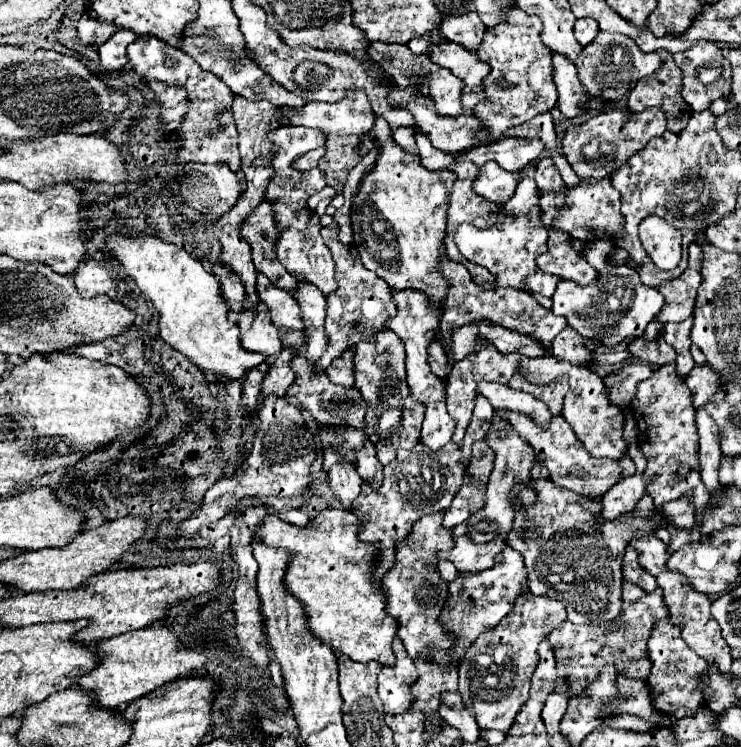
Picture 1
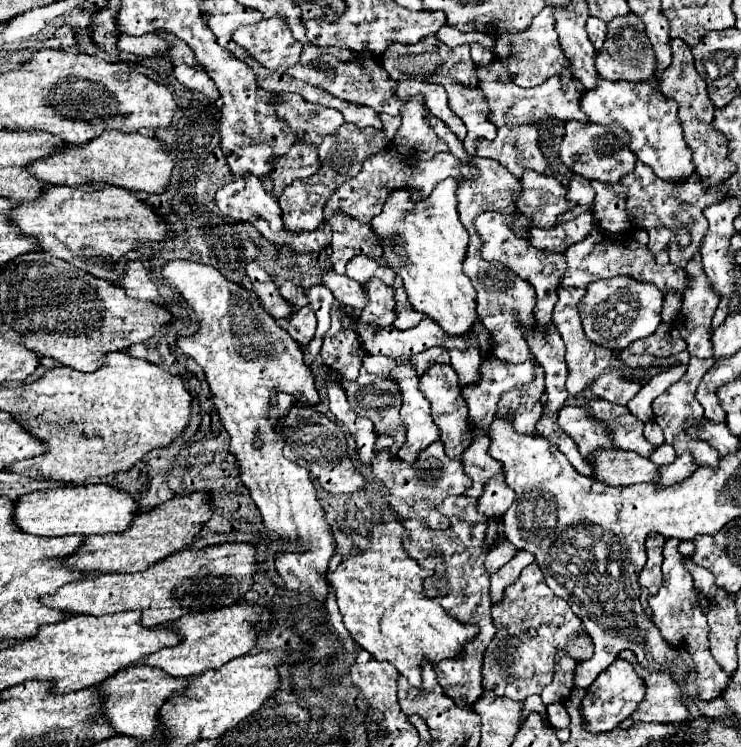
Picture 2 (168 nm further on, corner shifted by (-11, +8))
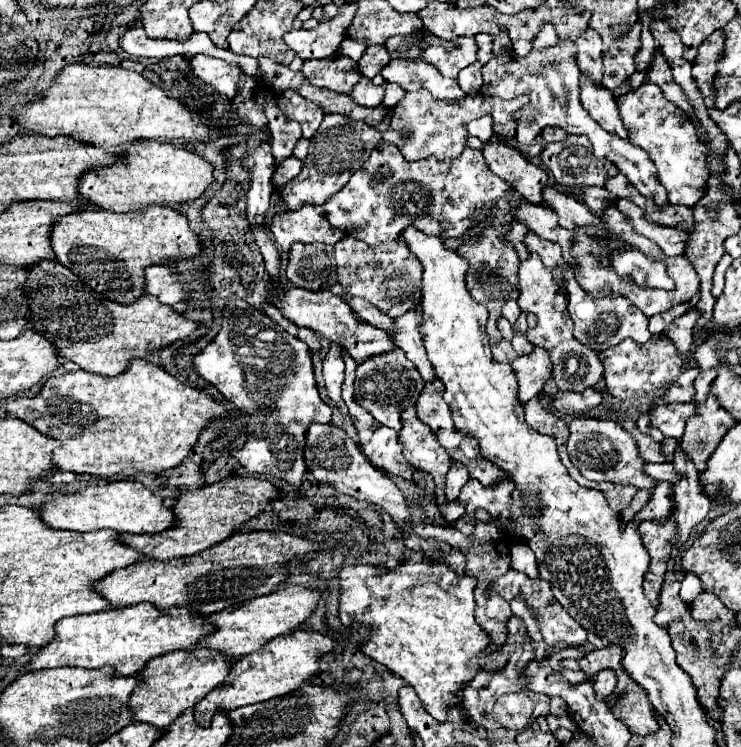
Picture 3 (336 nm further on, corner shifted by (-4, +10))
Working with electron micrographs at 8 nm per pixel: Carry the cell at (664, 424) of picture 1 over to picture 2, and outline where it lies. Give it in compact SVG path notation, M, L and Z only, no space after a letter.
M691 357L691 359L689 359L689 365L687 365L687 373L685 373L675 385L671 385L663 395L659 395L659 397L653 401L655 421L657 421L657 425L663 429L665 443L673 445L675 451L677 451L677 455L681 455L681 453L691 453L691 455L695 457L695 461L697 461L699 467L705 467L705 465L717 467L717 463L719 463L719 453L717 453L709 443L691 439L691 437L683 431L683 423L685 423L687 417L691 417L691 415L693 415L695 419L703 417L703 407L701 407L699 401L695 399L695 391L697 391L699 381L703 379L703 375L709 371L709 367L711 367L713 363L715 363L713 359L695 359L695 357Z

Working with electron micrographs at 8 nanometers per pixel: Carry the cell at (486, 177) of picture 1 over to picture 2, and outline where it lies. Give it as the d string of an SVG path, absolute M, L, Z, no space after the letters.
M525 171L521 177L523 195L519 195L519 209L523 213L537 215L539 227L551 229L559 223L559 215L575 207L573 201L567 201L567 189L555 177L539 175L535 171Z

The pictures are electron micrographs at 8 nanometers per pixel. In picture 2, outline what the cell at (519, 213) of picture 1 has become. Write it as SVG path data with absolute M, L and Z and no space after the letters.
M483 213L475 219L475 227L483 239L483 249L481 255L487 261L499 261L509 265L521 279L525 279L537 293L537 307L535 307L535 325L539 331L547 331L547 325L551 323L551 315L553 315L553 307L557 303L557 287L559 287L559 279L565 275L567 269L567 261L565 261L565 253L547 253L547 251L539 251L535 247L531 247L529 239L519 239L511 229L511 215L499 215L499 213Z

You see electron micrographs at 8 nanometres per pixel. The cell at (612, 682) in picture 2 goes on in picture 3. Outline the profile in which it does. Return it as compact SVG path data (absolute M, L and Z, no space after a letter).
M604 669L592 675L588 681L592 681L592 687L596 687L596 699L608 703L608 697L612 697L612 689L616 689L616 673L612 673L612 669Z

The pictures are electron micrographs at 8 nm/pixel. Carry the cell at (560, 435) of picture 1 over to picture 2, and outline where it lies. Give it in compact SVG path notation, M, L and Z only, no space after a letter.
M623 449L595 451L593 471L599 481L613 487L655 483L659 479L659 465Z

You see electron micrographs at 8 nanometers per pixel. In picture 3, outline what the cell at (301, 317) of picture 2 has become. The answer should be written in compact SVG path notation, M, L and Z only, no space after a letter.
M298 329L298 335L296 335L300 341L304 341L312 351L318 351L322 345L318 341L318 335L312 331L312 329Z

